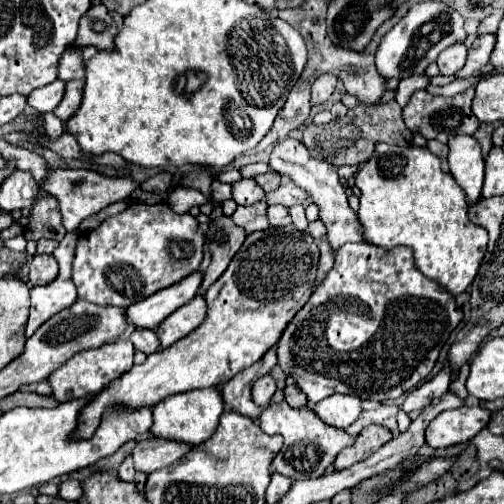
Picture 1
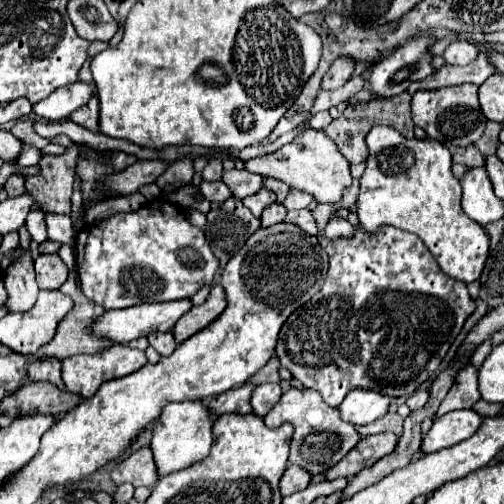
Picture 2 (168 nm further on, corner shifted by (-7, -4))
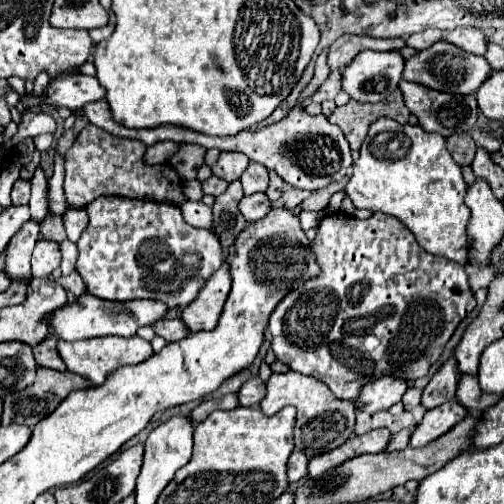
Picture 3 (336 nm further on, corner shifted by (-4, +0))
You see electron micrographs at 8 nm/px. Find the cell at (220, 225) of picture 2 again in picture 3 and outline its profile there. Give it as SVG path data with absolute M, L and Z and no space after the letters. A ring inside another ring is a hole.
M239 180L231 182L229 188L215 198L213 232L219 236L223 246L229 246L245 228L245 218L239 214L239 208L237 208L237 202L241 198L243 198L243 190Z

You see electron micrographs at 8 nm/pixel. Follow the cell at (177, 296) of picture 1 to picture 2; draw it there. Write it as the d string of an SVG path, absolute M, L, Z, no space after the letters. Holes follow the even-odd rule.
M188 298L180 302L146 303L124 310L106 310L92 326L94 334L112 342L130 342L152 332L170 332L178 318L192 308Z

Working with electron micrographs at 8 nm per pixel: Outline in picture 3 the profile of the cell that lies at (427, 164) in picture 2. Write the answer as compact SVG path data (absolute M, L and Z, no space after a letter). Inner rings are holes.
M379 118L371 124L369 134L359 150L359 158L353 164L353 176L347 182L347 196L353 200L355 208L397 216L415 234L423 250L463 266L467 264L467 224L471 218L465 204L465 192L467 184L461 176L461 166L453 162L453 156L445 148L443 136L435 132L429 134L419 124L399 124L391 118Z

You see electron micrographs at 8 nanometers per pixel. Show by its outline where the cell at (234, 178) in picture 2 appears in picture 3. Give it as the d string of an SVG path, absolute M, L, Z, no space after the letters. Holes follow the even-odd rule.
M221 152L219 160L213 164L213 174L227 182L233 182L241 178L241 174L247 170L247 164L249 158L245 158L241 152Z

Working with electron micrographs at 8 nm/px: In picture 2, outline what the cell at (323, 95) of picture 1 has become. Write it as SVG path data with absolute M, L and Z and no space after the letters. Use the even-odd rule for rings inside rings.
M338 58L330 66L330 70L326 72L326 76L322 78L322 90L336 90L336 88L344 86L350 80L350 76L352 76L354 66L356 64L350 58Z

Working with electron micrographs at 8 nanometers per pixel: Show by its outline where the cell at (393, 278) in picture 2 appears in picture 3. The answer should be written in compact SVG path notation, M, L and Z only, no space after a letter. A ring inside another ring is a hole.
M345 212L329 214L319 222L311 250L321 272L297 290L291 290L273 310L269 318L271 348L277 360L295 372L319 378L337 398L357 400L365 382L385 374L411 382L423 378L443 354L459 322L475 308L465 268L425 252L413 232L389 214L375 212L369 220L357 220Z

